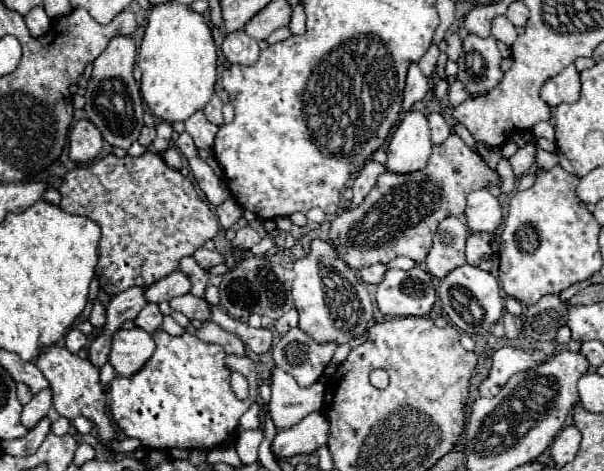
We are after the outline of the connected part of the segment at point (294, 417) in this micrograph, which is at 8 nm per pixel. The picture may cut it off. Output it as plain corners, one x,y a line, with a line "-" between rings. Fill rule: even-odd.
274,367
270,375
272,399
270,413
276,429
288,429
300,423
308,413
320,411
324,405
324,385
318,381
316,385
302,389
294,377

